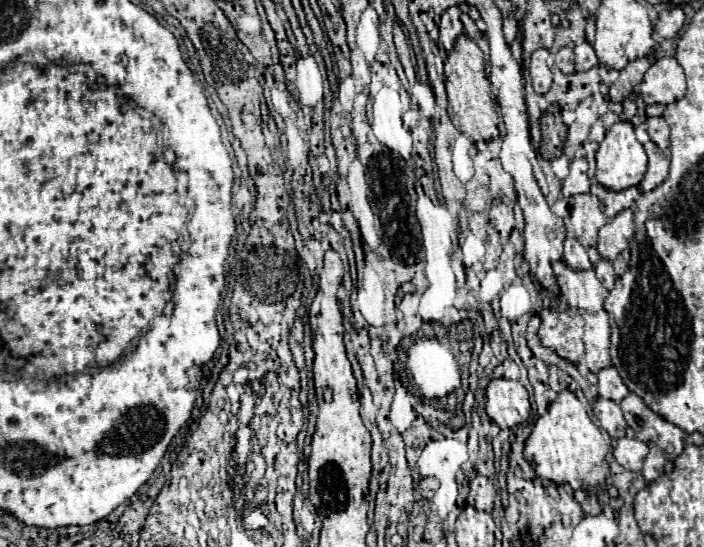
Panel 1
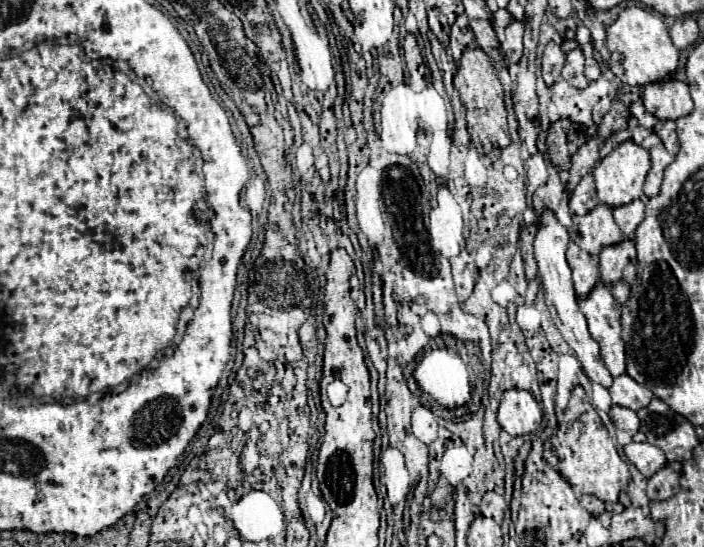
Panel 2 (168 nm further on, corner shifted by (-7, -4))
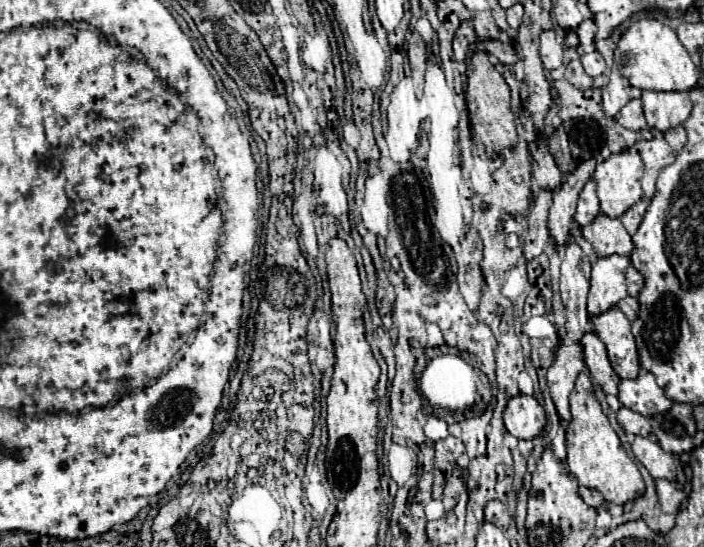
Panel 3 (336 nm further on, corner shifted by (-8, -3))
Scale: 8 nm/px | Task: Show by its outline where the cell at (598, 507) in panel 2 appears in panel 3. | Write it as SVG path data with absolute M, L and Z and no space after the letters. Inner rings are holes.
M580 487L580 497L594 509L598 509L604 503L604 497L596 491L596 489L588 489L588 487Z

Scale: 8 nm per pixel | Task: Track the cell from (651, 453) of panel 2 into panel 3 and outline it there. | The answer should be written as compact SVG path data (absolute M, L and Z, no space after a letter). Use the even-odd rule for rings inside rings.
M636 437L632 443L634 457L650 471L654 479L676 479L676 463L674 455L664 451L656 441L650 441L646 437Z

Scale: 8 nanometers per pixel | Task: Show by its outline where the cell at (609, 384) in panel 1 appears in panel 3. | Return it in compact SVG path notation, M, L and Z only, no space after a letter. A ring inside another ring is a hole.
M644 373L638 379L624 379L618 389L622 405L644 417L666 413L672 407L672 401L664 395L664 389L656 383L652 373Z

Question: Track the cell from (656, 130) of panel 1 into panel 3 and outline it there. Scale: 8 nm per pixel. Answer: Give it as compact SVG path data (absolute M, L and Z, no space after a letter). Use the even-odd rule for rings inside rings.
M678 125L678 127L674 127L674 129L670 129L670 131L666 131L664 133L664 139L670 143L670 147L678 153L678 151L682 151L682 147L686 145L686 129L682 127L682 125Z

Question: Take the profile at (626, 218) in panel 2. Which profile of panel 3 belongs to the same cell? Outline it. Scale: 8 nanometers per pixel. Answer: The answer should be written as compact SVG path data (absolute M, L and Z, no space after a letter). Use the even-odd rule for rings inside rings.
M642 199L642 201L638 201L634 207L630 207L630 209L620 217L622 225L626 227L626 231L628 231L630 235L634 235L634 233L636 233L638 225L640 225L640 221L642 221L642 217L644 217L646 207L648 207L648 201L646 201L646 199Z

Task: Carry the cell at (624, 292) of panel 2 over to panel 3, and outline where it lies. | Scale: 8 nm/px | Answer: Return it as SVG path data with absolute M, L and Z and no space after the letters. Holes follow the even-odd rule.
M624 297L624 299L618 303L618 307L622 309L622 313L624 313L630 321L634 321L634 319L638 317L638 299L634 299L634 297Z

